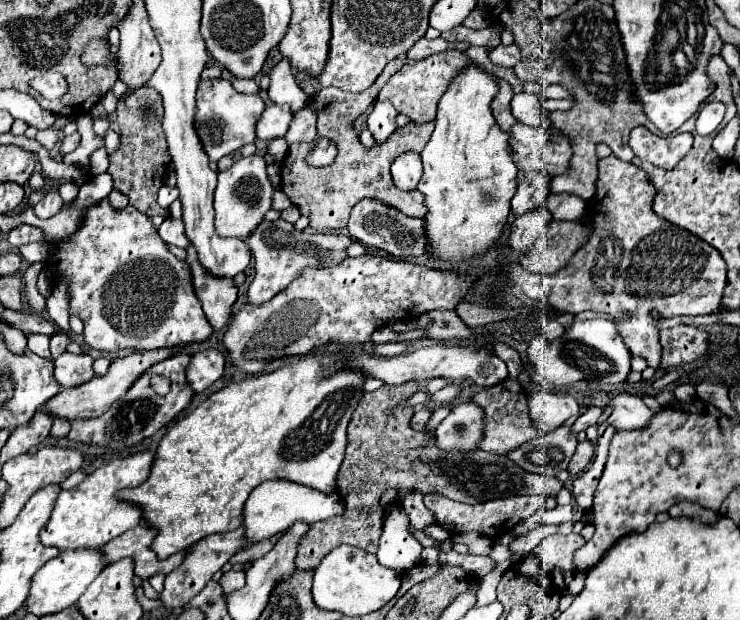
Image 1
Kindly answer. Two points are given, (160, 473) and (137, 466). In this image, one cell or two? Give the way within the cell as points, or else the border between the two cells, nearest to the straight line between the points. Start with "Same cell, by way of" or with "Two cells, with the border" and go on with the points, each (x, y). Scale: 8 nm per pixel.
Two cells, with the border (143, 509), (137, 503), (120, 499), (119, 492), (126, 487), (140, 486), (149, 478), (151, 468), (153, 468), (154, 461), (157, 459), (155, 450)

